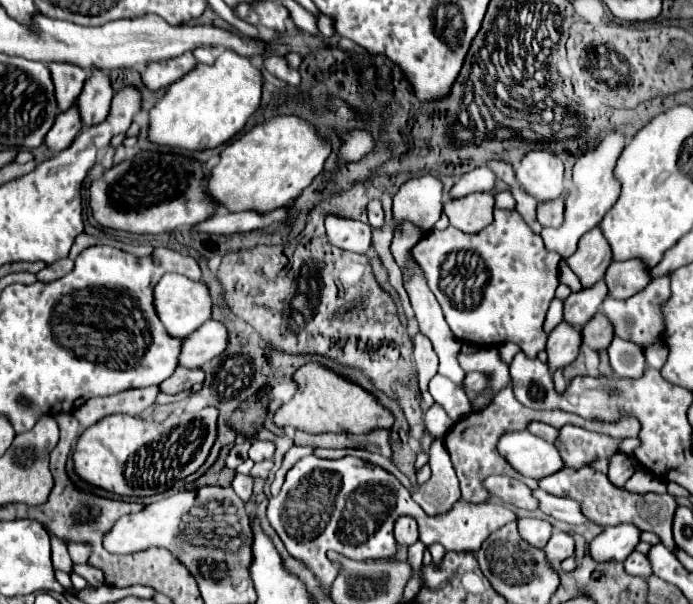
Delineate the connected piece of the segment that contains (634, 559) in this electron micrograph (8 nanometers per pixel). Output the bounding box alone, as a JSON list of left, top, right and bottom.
[624,551,652,577]

